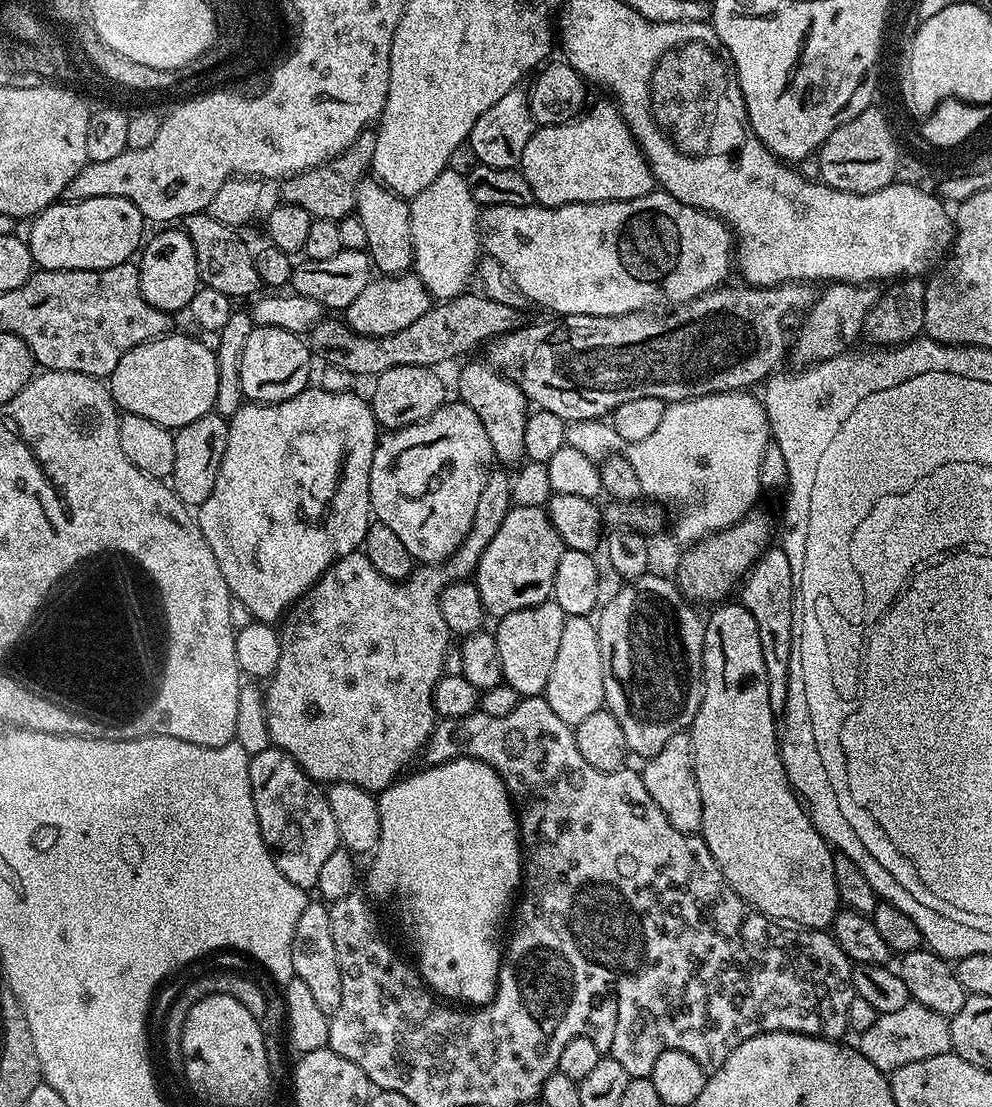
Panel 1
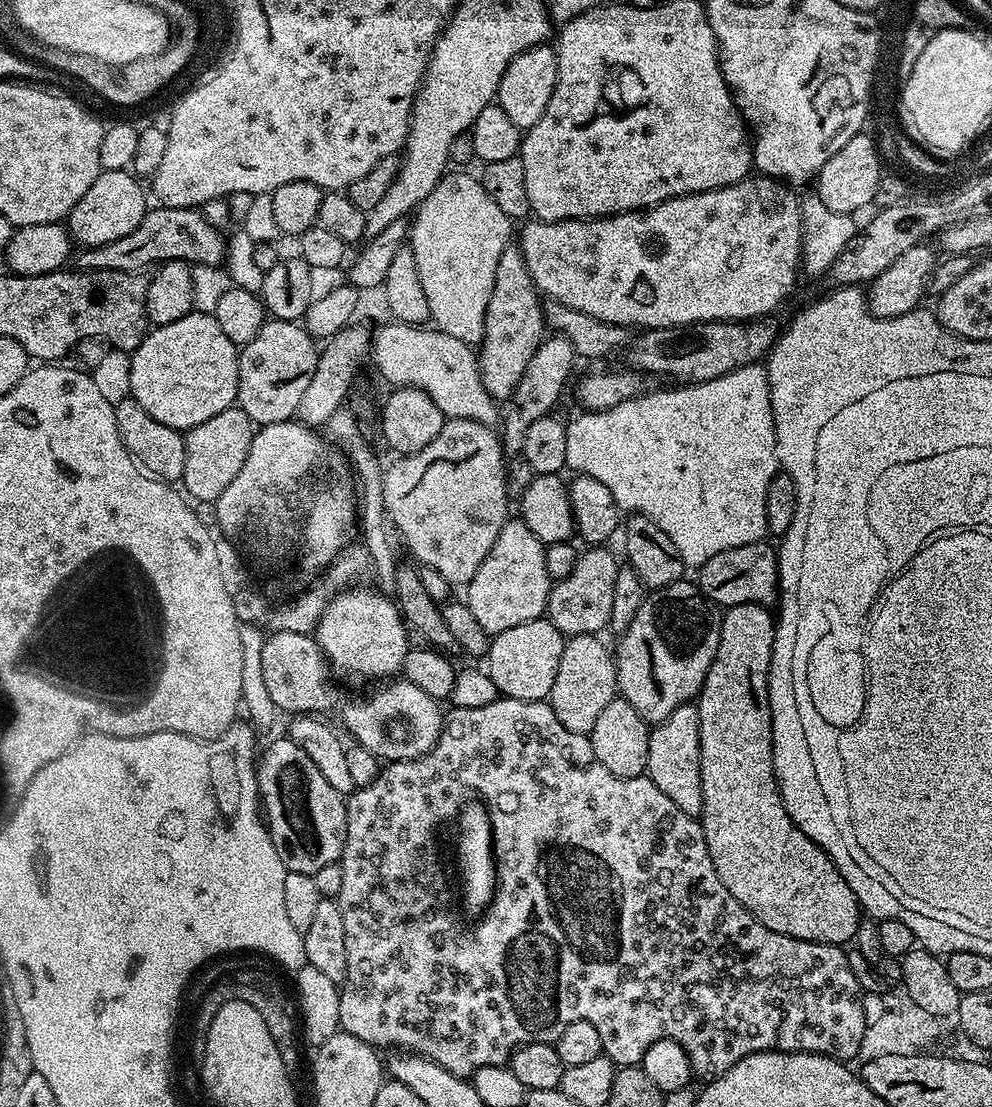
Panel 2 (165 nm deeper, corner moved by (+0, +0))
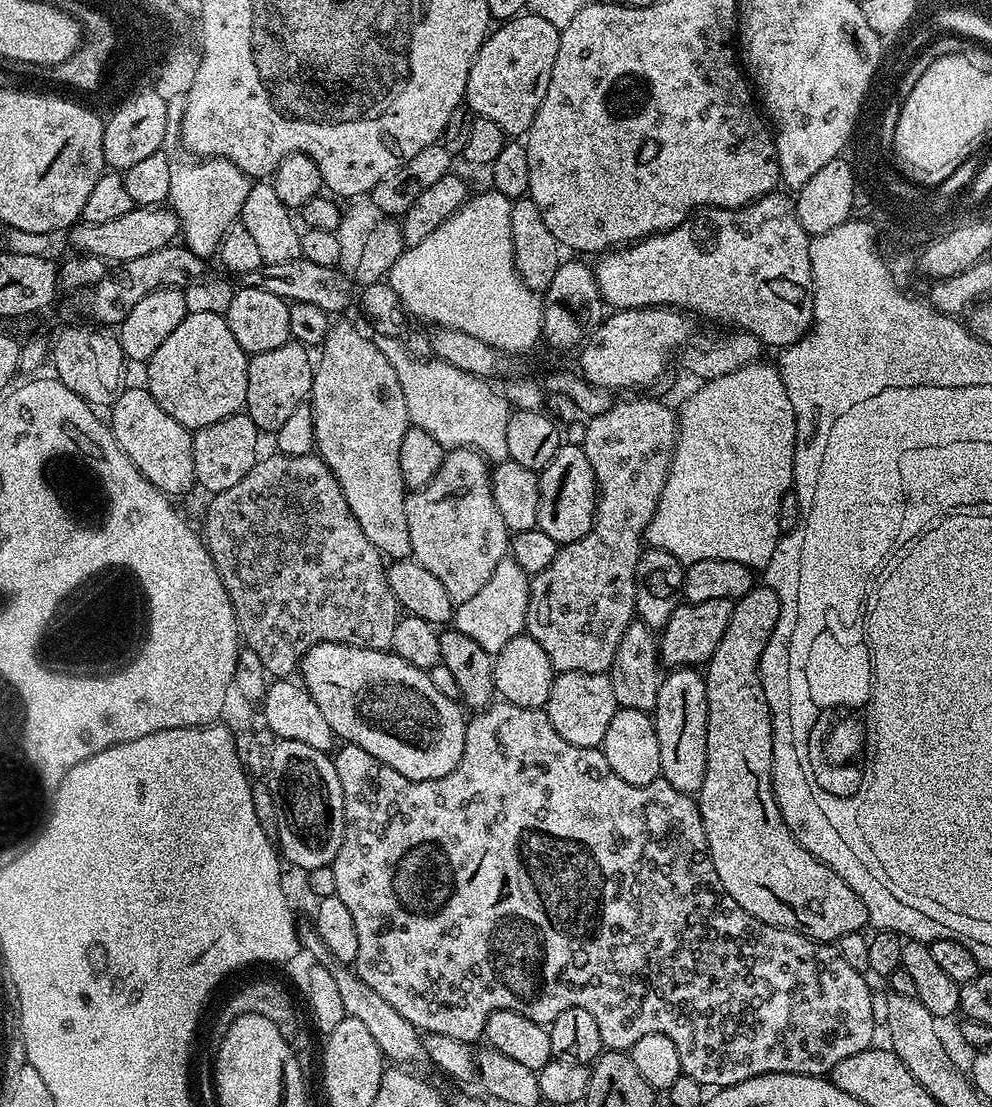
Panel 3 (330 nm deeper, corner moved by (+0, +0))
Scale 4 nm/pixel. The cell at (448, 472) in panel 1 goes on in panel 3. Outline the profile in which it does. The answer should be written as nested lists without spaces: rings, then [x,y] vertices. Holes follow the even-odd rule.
[[[473,448],[451,449],[445,455],[442,466],[438,466],[438,474],[430,478],[425,488],[409,491],[404,501],[412,556],[419,564],[426,566],[426,570],[430,570],[430,574],[434,574],[442,586],[446,586],[446,594],[450,594],[453,602],[474,598],[474,594],[486,586],[490,574],[494,574],[494,566],[505,560],[510,552],[510,533],[494,502],[489,461]]]

